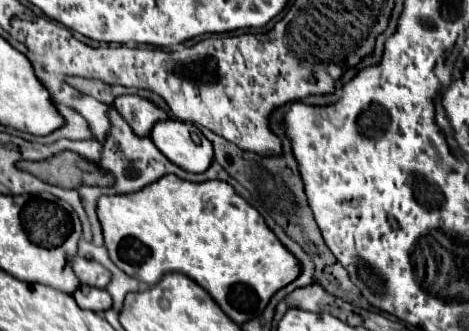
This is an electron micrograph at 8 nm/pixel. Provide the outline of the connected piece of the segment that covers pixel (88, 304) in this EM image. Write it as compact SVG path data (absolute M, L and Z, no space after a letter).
M80 286L74 294L74 300L80 308L92 310L92 312L106 312L112 306L112 298L106 290L102 288L92 288L92 286Z

